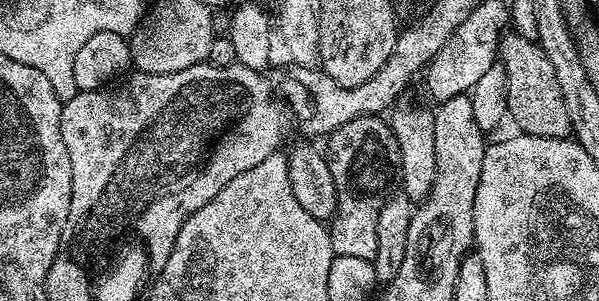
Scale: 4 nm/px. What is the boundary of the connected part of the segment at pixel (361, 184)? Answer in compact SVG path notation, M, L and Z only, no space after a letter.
M377 114L357 116L326 139L325 155L336 184L336 210L329 222L332 255L357 256L361 260L377 256L377 216L392 197L391 185L396 185L400 177L401 164L397 136L383 121Z

